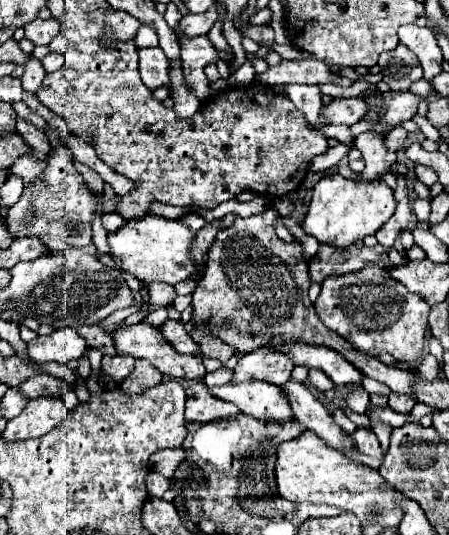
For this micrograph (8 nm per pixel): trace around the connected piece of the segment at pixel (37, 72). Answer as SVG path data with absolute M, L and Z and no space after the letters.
M29 55L27 57L27 63L25 63L23 77L21 77L23 89L29 91L29 93L35 93L39 89L41 81L43 81L43 77L45 77L45 69L41 67L41 63L33 55Z

